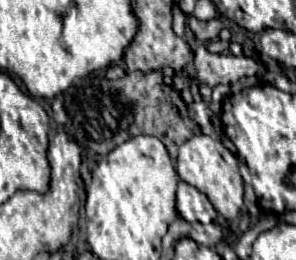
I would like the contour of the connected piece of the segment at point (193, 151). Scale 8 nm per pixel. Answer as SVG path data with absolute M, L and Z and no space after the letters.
M194 134L190 140L186 140L180 146L178 160L176 160L176 170L178 170L180 180L184 180L190 186L204 192L208 196L208 200L214 204L214 208L226 220L234 220L234 218L240 216L242 196L244 196L244 190L242 190L244 182L242 182L242 176L240 176L238 158L228 148L224 148L220 140L210 138L206 134Z

